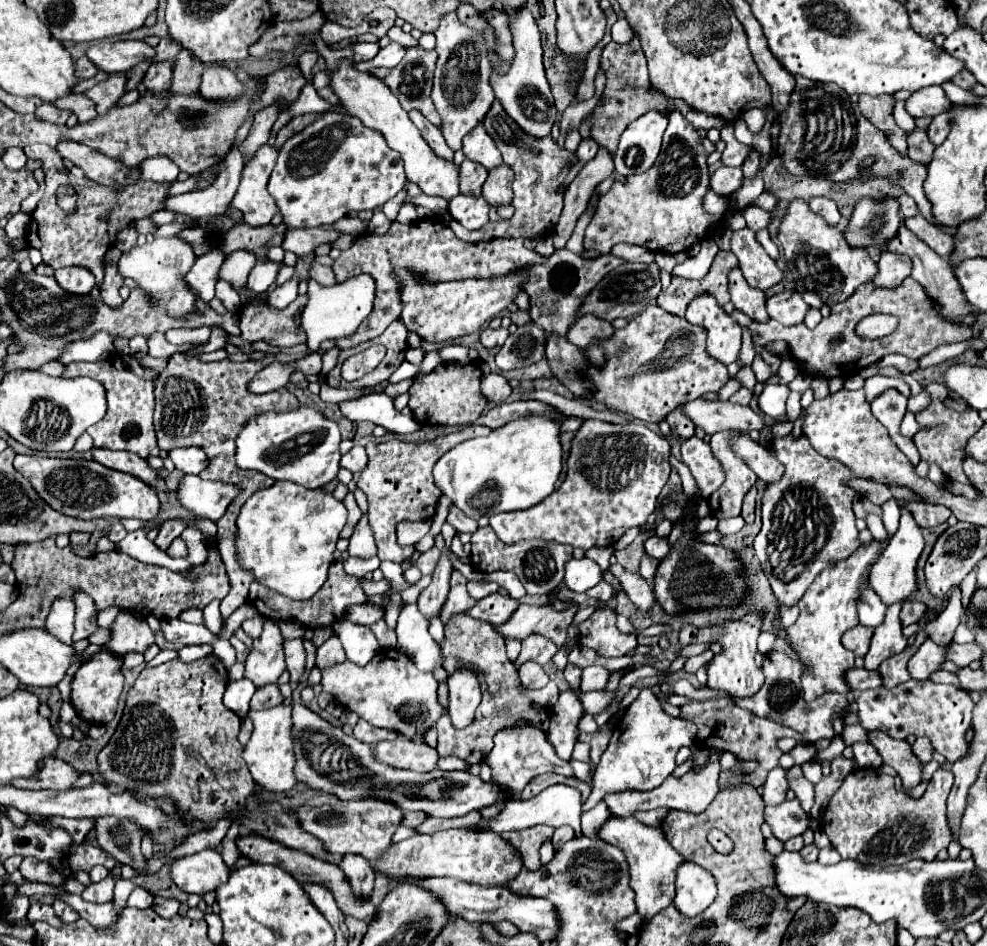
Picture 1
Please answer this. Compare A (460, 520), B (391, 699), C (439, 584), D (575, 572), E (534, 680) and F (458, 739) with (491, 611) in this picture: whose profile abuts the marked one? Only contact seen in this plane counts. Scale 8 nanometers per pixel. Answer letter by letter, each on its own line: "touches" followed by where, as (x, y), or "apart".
A: apart
B: apart
C: apart
D: apart
E: apart
F: touches (480, 619)

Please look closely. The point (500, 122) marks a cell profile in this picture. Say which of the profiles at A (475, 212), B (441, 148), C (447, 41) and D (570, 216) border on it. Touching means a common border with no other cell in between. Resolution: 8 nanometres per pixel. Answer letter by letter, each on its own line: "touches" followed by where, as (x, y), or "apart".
A: touches (468, 228)
B: apart
C: touches (488, 111)
D: touches (560, 213)

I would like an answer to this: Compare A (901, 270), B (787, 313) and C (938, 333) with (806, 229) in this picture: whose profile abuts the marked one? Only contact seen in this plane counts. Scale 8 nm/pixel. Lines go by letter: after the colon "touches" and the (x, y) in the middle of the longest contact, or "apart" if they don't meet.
A: touches (877, 269)
B: touches (803, 299)
C: touches (848, 297)

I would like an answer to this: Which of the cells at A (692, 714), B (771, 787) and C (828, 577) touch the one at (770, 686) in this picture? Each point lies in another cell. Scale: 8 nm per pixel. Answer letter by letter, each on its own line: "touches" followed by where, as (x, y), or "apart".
A: touches (752, 712)
B: apart
C: touches (819, 696)

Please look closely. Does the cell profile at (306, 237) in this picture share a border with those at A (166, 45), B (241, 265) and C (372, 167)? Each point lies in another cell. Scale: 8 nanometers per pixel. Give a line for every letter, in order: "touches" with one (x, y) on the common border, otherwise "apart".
A: apart
B: apart
C: touches (310, 227)

